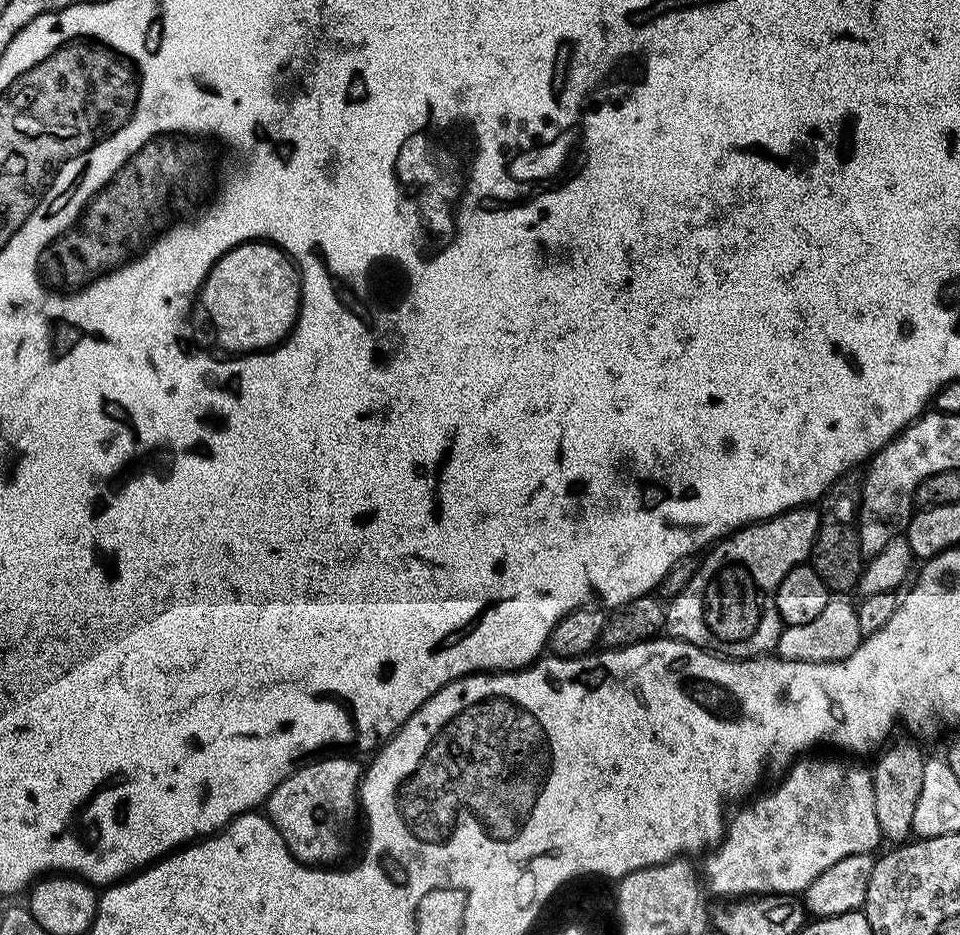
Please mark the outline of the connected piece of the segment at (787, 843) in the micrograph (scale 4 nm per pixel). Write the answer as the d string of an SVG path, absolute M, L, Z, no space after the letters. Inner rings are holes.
M808 758L797 759L787 769L789 772L781 778L777 788L770 789L757 800L749 799L745 808L738 809L733 816L731 813L720 843L703 857L702 880L707 891L709 888L716 896L736 896L732 898L748 898L753 894L800 894L822 874L822 870L830 870L834 862L842 862L842 858L854 854L877 851L875 848L882 844L882 837L878 817L874 815L871 771L848 760L852 758L804 759Z

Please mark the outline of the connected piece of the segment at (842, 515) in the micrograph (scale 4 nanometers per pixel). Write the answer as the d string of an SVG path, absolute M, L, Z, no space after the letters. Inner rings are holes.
M845 474L840 476L829 486L819 505L820 525L816 541L812 547L810 563L818 578L826 582L829 593L848 594L860 582L862 571L862 557L860 543L856 537L855 523L860 510L860 489L862 480L859 475ZM824 504L824 505L823 505Z

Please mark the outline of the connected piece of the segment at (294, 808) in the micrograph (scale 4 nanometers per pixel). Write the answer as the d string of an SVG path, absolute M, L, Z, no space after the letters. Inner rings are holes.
M328 754L297 767L269 794L266 815L301 864L332 866L358 824L362 764L348 754Z

